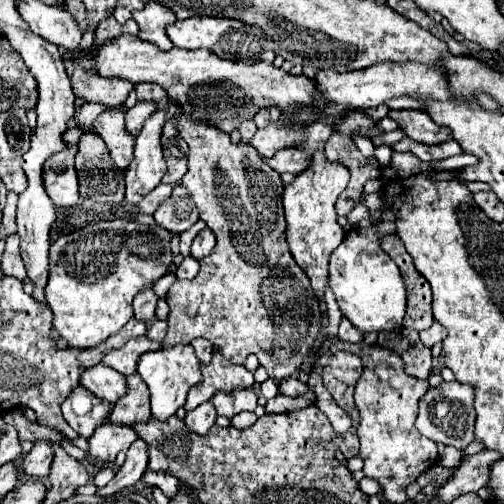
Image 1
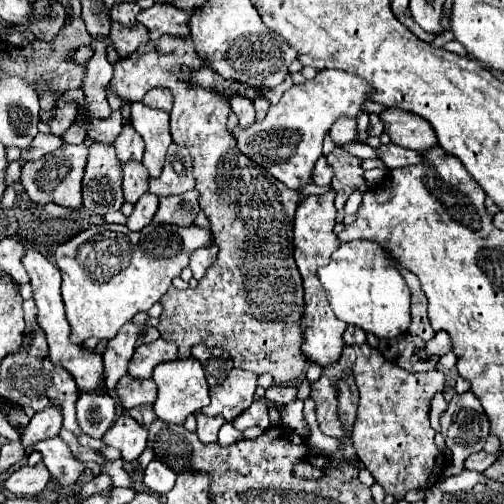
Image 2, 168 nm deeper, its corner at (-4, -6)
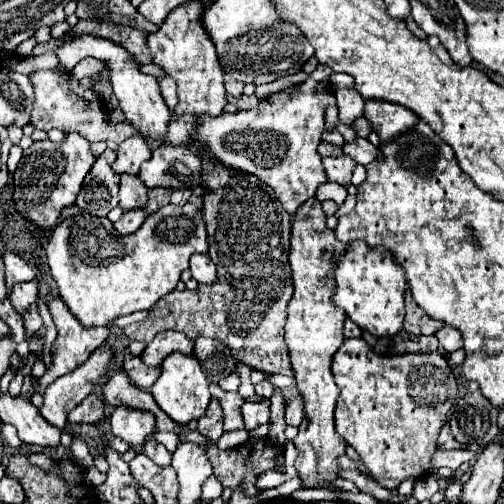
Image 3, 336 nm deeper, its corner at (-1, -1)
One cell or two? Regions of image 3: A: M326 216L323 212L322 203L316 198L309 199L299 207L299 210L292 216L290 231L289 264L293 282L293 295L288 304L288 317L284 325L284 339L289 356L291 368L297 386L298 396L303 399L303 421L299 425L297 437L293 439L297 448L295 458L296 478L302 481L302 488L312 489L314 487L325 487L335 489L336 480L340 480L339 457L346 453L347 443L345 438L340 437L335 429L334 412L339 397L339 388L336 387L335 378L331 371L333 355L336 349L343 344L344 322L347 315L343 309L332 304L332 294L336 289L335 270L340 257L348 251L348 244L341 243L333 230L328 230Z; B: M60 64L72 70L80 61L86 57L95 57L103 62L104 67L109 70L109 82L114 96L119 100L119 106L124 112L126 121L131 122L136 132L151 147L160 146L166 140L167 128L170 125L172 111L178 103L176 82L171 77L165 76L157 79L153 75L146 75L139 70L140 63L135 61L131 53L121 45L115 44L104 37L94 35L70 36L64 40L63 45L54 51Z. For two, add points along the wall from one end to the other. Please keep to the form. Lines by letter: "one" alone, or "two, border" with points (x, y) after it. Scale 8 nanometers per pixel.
A: one
B: two, border (160, 80), (158, 83), (160, 94), (171, 112)

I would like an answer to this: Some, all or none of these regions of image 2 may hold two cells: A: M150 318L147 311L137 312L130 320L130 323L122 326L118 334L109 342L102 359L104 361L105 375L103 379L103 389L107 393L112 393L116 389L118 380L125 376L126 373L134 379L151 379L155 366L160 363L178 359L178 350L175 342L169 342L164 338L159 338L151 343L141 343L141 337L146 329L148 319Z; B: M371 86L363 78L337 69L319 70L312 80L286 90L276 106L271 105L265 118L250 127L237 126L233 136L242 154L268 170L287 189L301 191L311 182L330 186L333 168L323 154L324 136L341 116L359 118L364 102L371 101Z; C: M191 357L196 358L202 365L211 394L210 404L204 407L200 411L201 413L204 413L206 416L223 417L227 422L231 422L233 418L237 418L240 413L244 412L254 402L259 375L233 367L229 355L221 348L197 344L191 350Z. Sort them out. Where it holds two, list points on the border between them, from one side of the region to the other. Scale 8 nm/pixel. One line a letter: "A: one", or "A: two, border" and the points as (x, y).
A: two, border (140, 342), (135, 346), (129, 359), (126, 368), (127, 372)
B: two, border (323, 155), (313, 165), (311, 181)
C: two, border (232, 366), (223, 381), (209, 387)

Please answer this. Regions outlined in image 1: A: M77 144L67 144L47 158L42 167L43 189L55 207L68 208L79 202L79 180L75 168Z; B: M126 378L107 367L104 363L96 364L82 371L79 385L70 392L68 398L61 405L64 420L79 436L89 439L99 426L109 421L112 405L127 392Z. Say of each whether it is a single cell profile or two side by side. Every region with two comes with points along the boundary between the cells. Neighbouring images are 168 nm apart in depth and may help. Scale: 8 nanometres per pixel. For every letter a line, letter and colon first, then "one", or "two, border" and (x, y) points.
A: one
B: two, border (79, 385), (81, 384), (99, 399), (106, 399), (111, 405)

